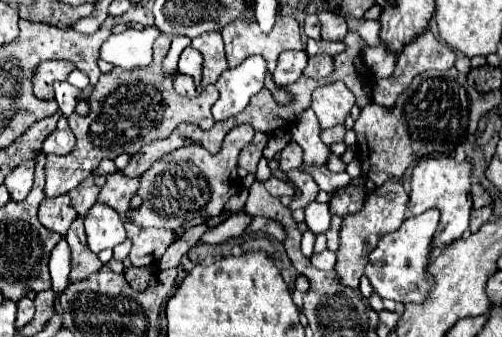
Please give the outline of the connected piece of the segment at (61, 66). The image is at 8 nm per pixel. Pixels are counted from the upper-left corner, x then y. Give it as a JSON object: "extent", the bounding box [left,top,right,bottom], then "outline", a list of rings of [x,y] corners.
{"extent":[32,60,74,99],"outline":[[[51,60],[40,63],[38,69],[34,71],[34,81],[32,81],[34,95],[38,99],[54,99],[52,83],[64,81],[72,69],[74,64],[70,61]]]}

